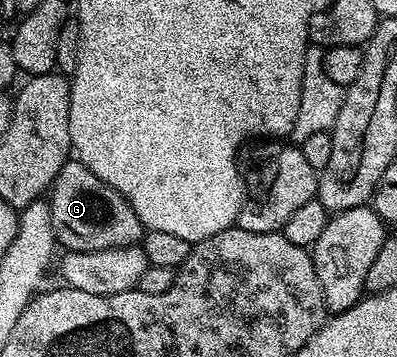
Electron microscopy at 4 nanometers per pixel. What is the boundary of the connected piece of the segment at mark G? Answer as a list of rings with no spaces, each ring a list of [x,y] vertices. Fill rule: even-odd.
[[[77,158],[68,159],[61,166],[49,189],[49,203],[53,214],[55,239],[64,244],[67,252],[109,250],[117,246],[139,244],[145,235],[141,218],[133,206],[113,186],[109,186]]]

